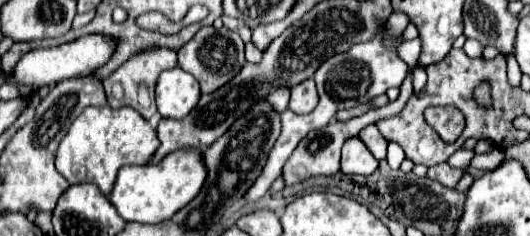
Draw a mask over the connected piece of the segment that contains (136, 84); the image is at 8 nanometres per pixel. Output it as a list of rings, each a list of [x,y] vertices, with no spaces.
[[[149,47],[145,51],[135,53],[133,59],[127,59],[117,71],[113,71],[105,81],[105,93],[107,93],[107,103],[113,109],[119,107],[133,107],[137,109],[145,119],[151,119],[151,115],[157,111],[155,107],[155,85],[157,77],[165,69],[173,69],[177,65],[177,53],[169,47]]]

